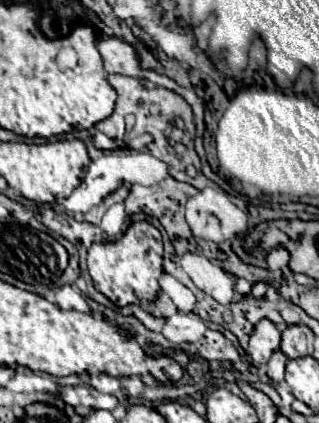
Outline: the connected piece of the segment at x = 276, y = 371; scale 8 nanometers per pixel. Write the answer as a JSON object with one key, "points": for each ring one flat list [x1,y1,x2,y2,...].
{"points":[[277,350,277,352,271,356,269,364,267,364,267,376,269,376,273,382,283,382,285,364,287,364,287,356,285,356,281,350]]}

